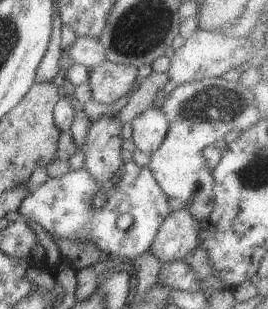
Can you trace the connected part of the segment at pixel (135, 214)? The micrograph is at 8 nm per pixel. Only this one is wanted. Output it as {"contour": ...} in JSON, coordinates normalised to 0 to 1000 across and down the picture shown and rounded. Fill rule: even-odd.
{"contour":[[[507,524],[455,531],[444,583],[399,631],[396,663],[377,680],[343,670],[351,628],[377,608],[313,544],[261,550],[224,576],[179,576],[142,612],[104,628],[67,676],[86,709],[112,709],[157,728],[179,764],[220,761],[284,783],[343,780],[410,835],[493,838],[560,806],[604,718],[638,693],[623,631],[597,612],[560,544],[507,534]],[[470,689],[500,709],[478,744],[448,744],[440,702]]]}

